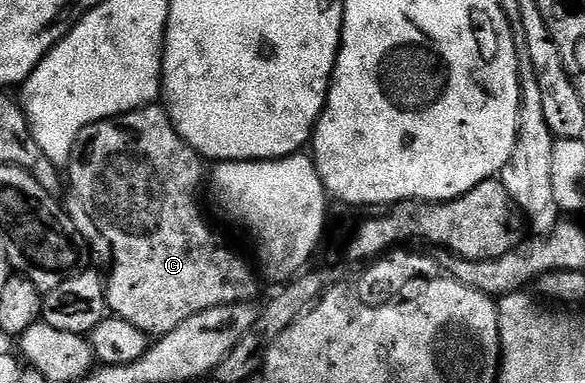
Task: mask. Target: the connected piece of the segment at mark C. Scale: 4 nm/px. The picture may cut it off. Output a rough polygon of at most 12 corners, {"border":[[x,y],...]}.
{"border":[[158,104],[80,132],[68,182],[148,336],[257,299]]}

